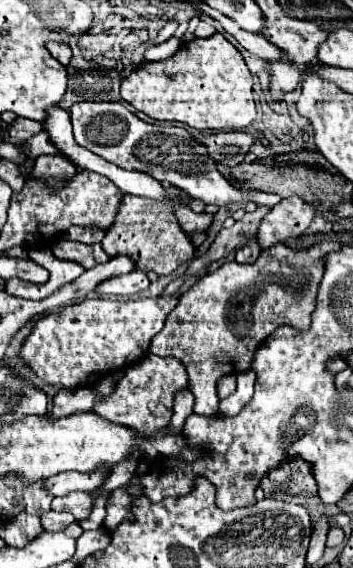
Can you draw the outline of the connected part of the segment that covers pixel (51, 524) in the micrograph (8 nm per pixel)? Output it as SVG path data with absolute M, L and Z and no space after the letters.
M50 510L50 512L46 512L46 514L40 516L40 522L42 522L44 530L56 532L56 530L62 530L62 528L70 526L72 522L76 522L76 518L72 514L66 514L66 512L52 512Z

